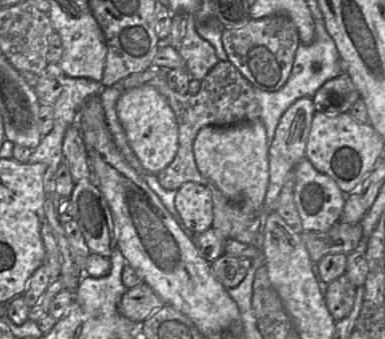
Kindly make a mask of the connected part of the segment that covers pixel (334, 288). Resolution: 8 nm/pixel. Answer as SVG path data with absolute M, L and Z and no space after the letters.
M345 274L328 284L326 304L336 322L342 320L351 312L356 289Z

